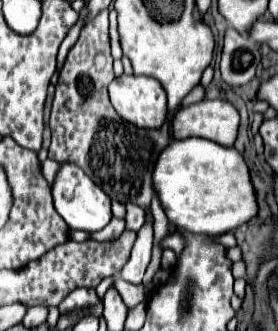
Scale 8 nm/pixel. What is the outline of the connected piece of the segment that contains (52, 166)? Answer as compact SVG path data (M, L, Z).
M45 160L43 164L41 164L41 170L43 170L43 176L45 176L45 180L49 182L49 186L53 184L53 180L55 180L55 176L57 176L57 172L59 172L59 162L53 162L53 160Z

